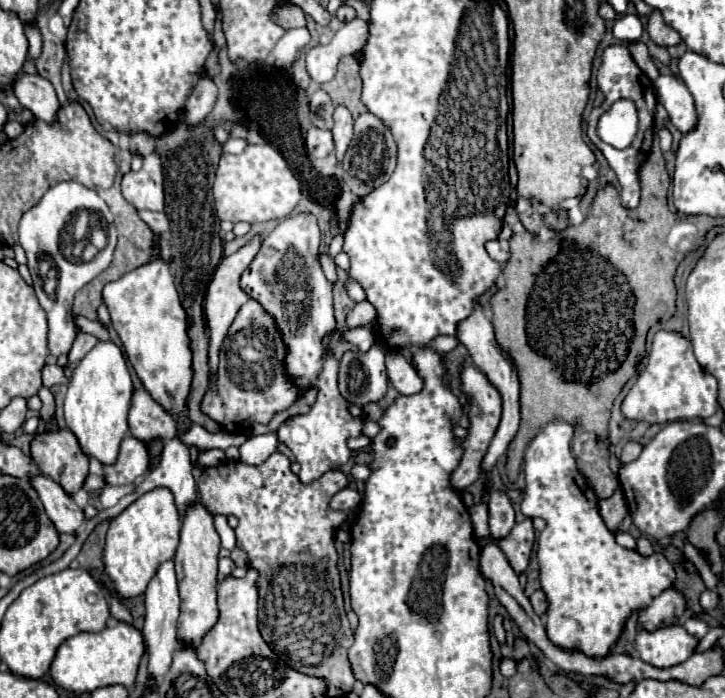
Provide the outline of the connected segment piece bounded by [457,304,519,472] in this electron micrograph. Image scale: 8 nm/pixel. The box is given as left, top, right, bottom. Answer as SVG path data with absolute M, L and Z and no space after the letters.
M477 304L473 314L463 320L459 324L459 336L457 336L465 348L469 350L475 366L487 376L487 380L497 388L499 396L501 396L501 402L503 402L503 416L501 416L501 424L495 432L495 438L491 440L491 446L489 446L489 452L487 456L483 458L483 470L491 470L495 466L495 462L499 460L499 456L503 456L507 452L507 446L511 442L511 438L517 434L517 428L519 428L519 378L517 378L517 370L515 370L515 364L511 360L511 356L495 342L493 338L493 326L491 322L487 320L483 308Z

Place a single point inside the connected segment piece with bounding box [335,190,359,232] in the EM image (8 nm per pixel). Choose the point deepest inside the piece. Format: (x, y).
(343, 206)

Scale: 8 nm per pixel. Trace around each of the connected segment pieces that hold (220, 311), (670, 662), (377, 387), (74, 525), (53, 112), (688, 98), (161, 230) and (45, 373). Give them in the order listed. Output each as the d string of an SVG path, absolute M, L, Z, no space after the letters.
M255 236L247 246L243 246L239 252L227 256L221 260L221 264L217 266L217 272L209 284L209 290L207 290L207 298L205 298L205 318L207 318L207 330L209 330L209 372L211 372L211 380L215 380L215 374L217 374L217 364L219 364L219 350L221 350L221 344L227 336L227 330L229 326L233 324L239 308L249 300L249 296L241 290L239 286L239 278L243 274L243 270L251 264L251 260L255 258L257 250L261 246L261 238Z
M679 624L655 632L639 630L635 638L639 658L655 668L671 668L685 662L695 652L697 644L699 640Z
M371 346L367 352L345 352L339 366L339 392L341 396L365 408L371 402L379 402L387 394L387 370L385 352L379 346Z
M45 474L31 476L29 482L31 486L35 486L35 492L41 498L45 512L55 524L57 532L75 534L75 530L81 526L81 522L85 522L85 518L83 510L73 502L73 498L67 496L63 488Z
M23 74L17 76L11 82L13 94L17 96L19 104L27 110L33 112L35 118L43 120L43 122L53 122L59 110L59 100L55 96L55 90L51 86L51 82L47 82L43 76L39 74Z
M659 76L655 80L655 88L675 128L681 134L691 132L697 122L697 110L695 110L695 100L687 90L687 86L679 82L675 76Z
M141 210L139 218L151 228L153 234L165 236L169 232L169 220L163 212L153 212L153 210Z
M45 364L43 370L41 370L41 376L43 376L43 386L45 388L51 388L53 384L67 382L67 378L63 374L63 368L57 366L57 364Z

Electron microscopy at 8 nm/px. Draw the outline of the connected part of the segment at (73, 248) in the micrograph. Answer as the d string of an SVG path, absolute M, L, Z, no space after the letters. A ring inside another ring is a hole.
M59 182L49 188L45 196L23 214L19 222L19 244L25 250L27 266L33 278L33 288L39 298L39 304L47 312L49 322L49 352L53 356L69 354L75 340L75 324L73 324L73 296L79 288L89 284L95 276L99 276L113 260L113 250L117 244L117 230L113 226L113 216L105 204L105 200L91 188L79 182ZM79 212L89 212L91 224L103 224L107 234L107 244L97 250L89 244L89 232L85 232L83 240L75 238L75 224L79 220Z

